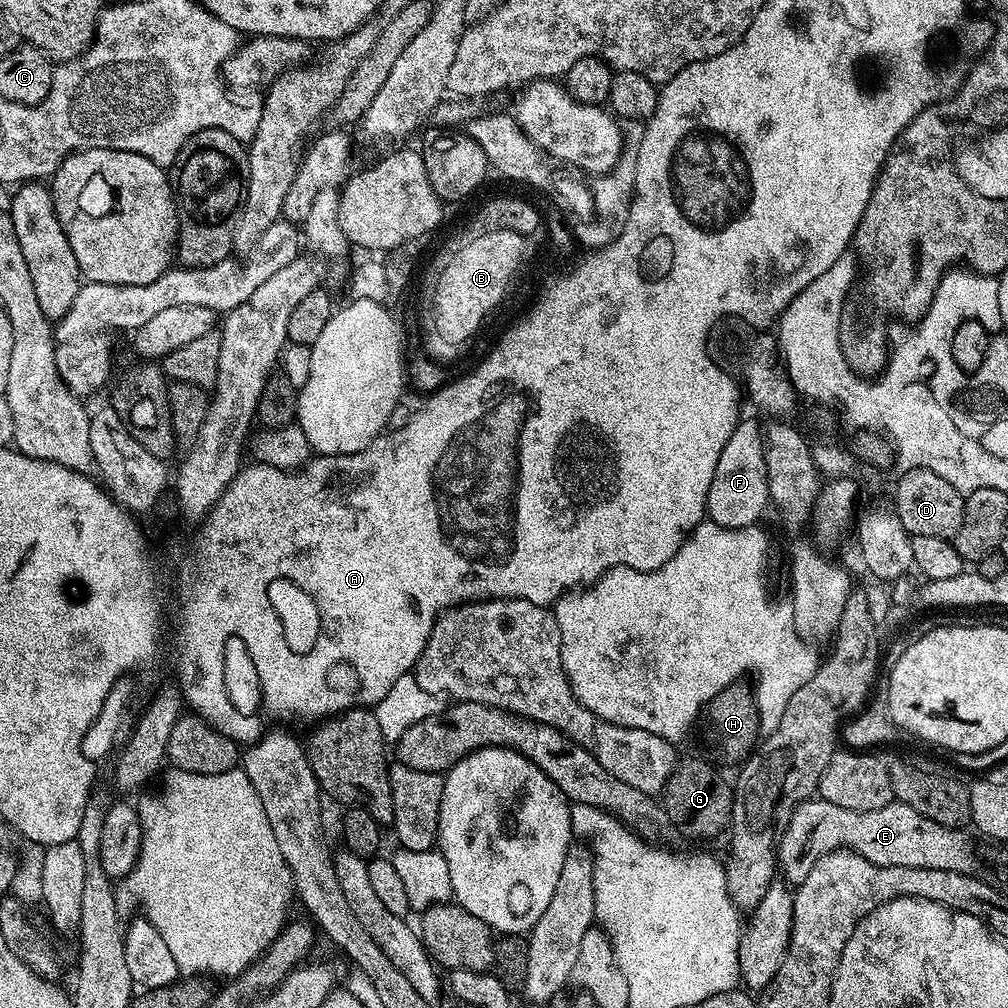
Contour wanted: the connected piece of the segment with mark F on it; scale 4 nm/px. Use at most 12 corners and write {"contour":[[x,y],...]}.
{"contour":[[741,419],[718,458],[705,513],[757,525],[768,499],[763,427]]}

